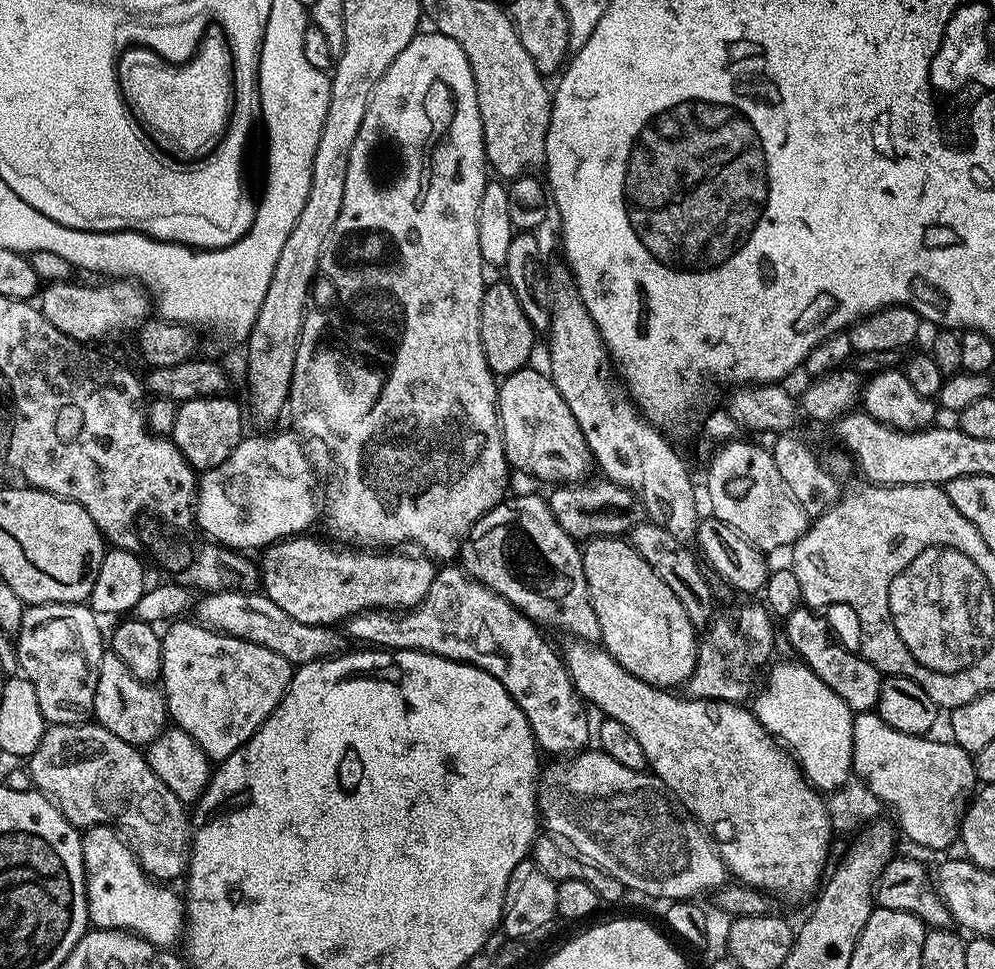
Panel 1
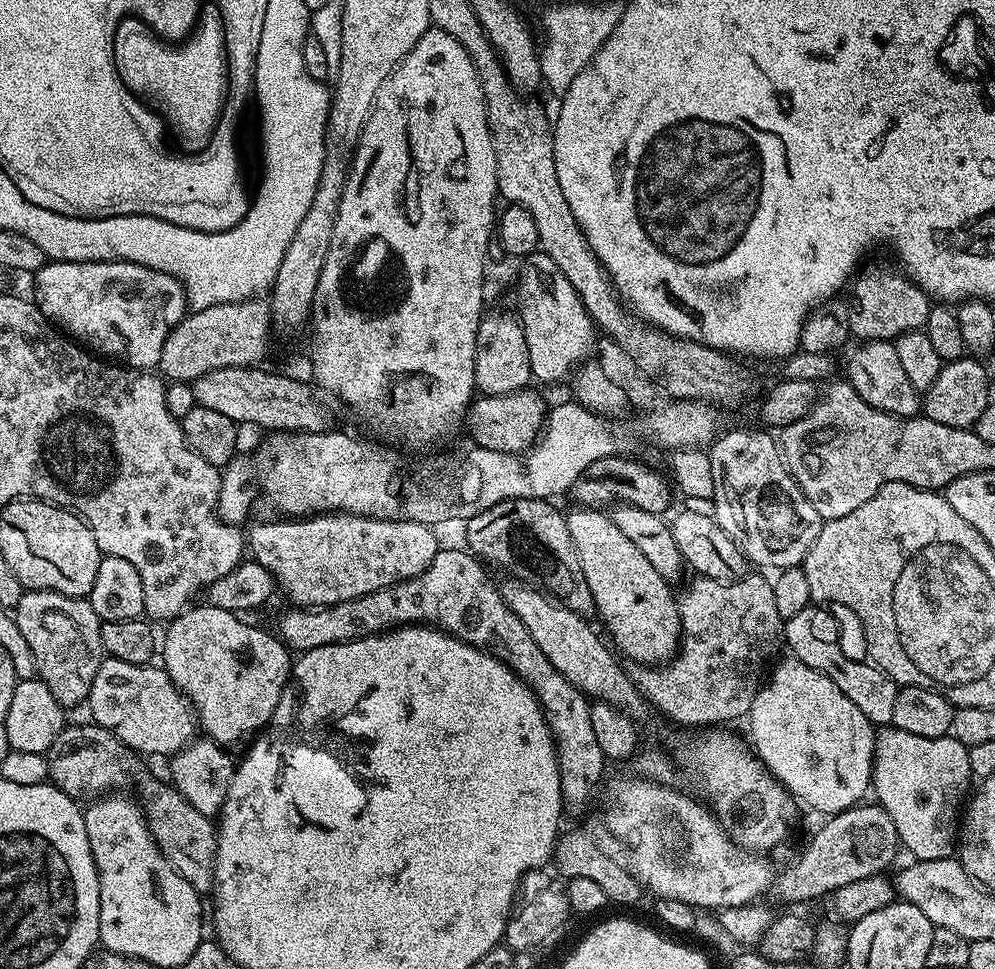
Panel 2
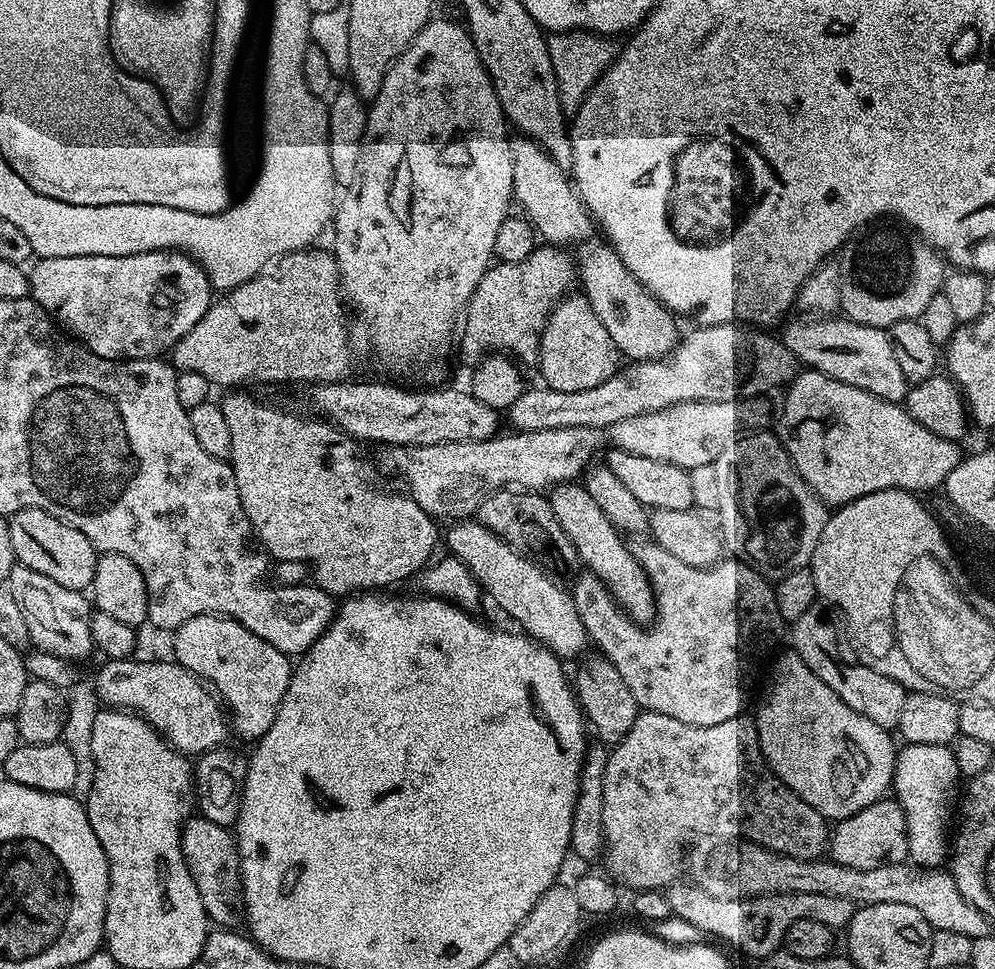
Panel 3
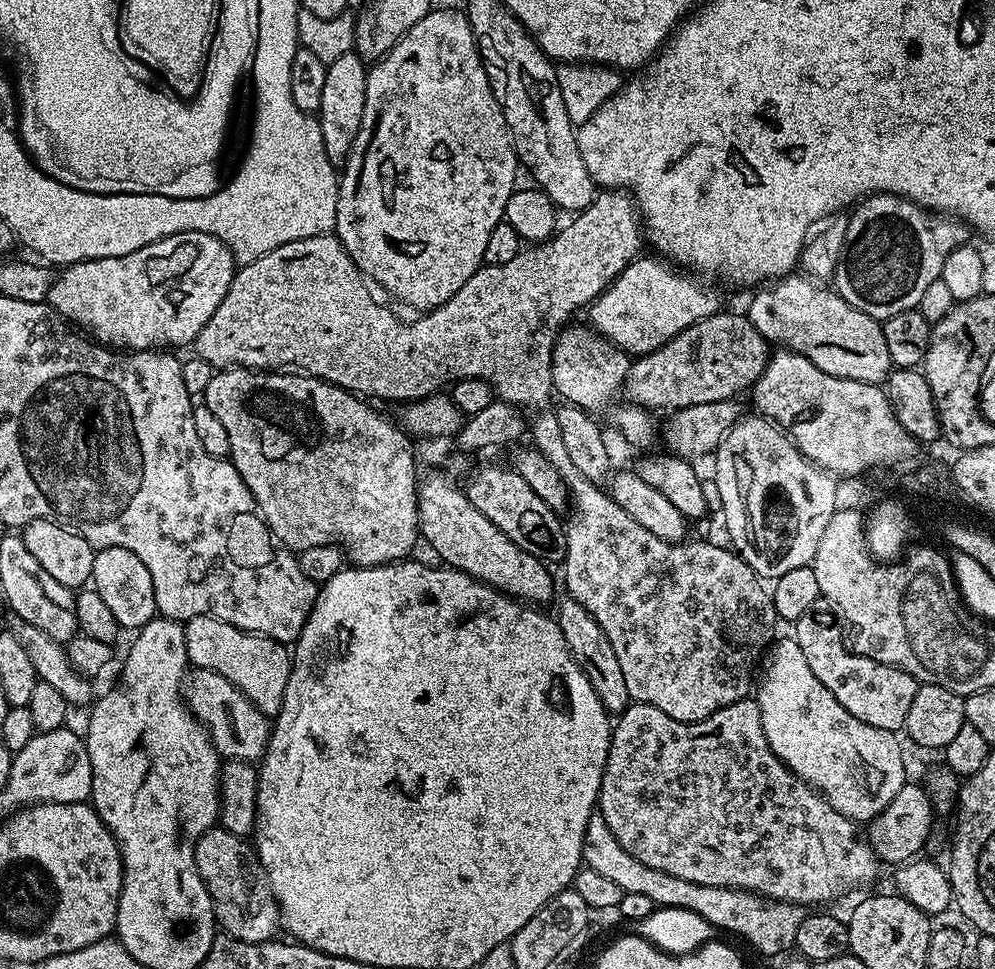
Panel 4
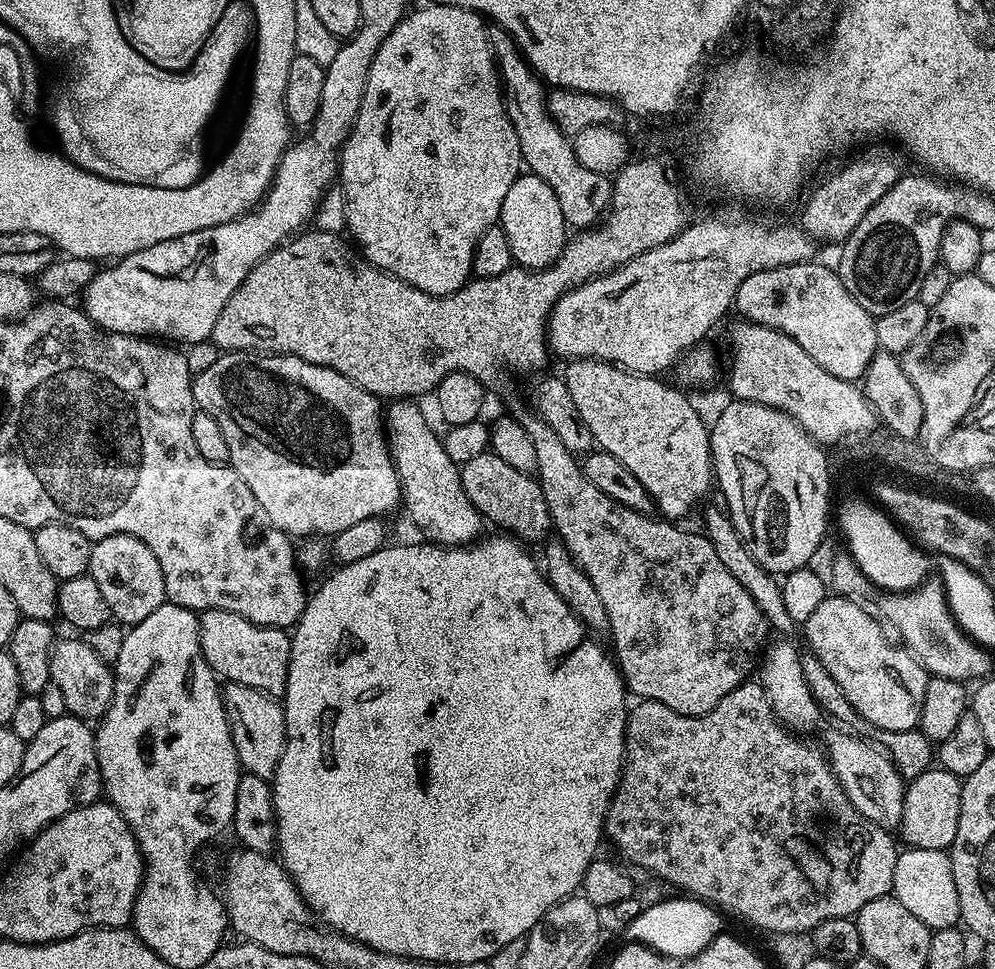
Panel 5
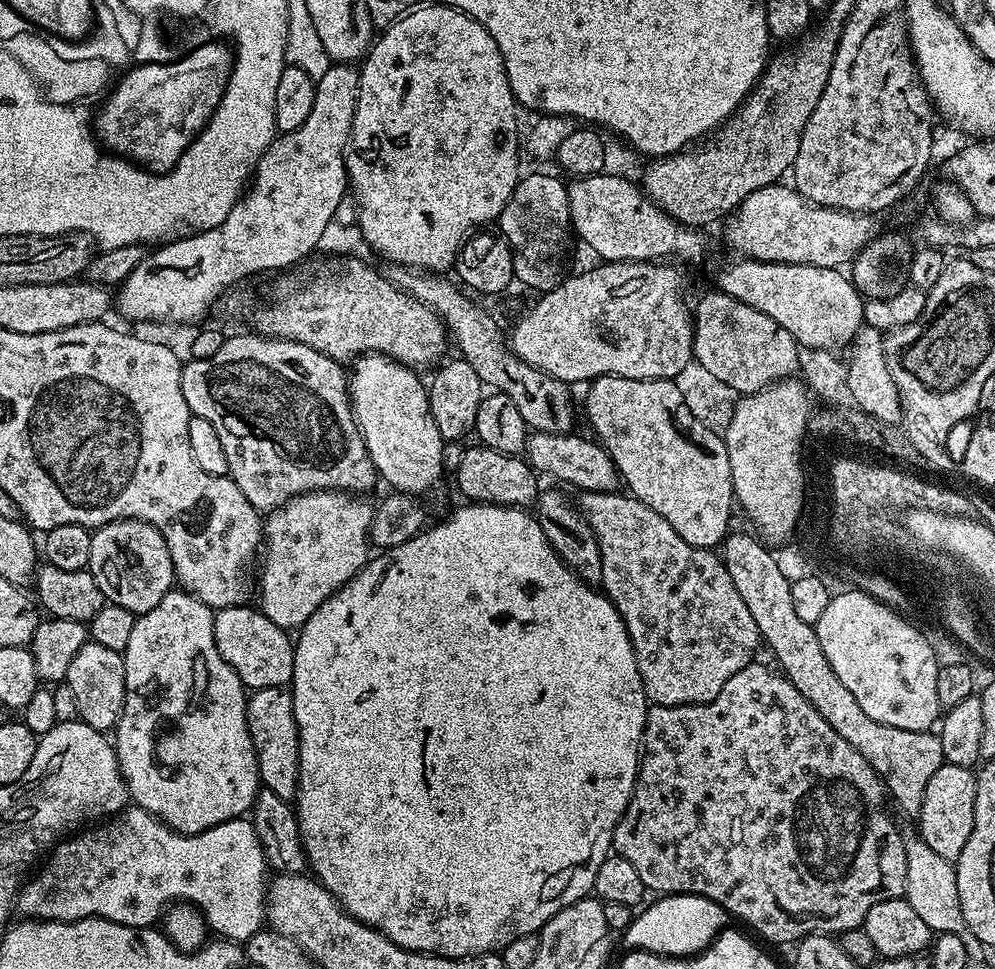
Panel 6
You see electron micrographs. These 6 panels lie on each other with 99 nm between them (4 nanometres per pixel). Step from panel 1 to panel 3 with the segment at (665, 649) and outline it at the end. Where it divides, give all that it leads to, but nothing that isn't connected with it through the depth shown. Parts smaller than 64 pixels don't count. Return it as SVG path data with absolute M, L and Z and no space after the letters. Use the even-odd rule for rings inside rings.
M583 483L556 484L547 493L546 499L554 510L554 518L558 518L558 526L562 526L566 538L570 538L570 542L576 547L576 560L584 563L588 567L585 569L607 586L610 595L631 620L645 626L651 624L656 618L656 599L652 593L652 584L634 558L631 547L627 543L624 545L621 533L610 522L610 518L602 514L598 502L590 498Z

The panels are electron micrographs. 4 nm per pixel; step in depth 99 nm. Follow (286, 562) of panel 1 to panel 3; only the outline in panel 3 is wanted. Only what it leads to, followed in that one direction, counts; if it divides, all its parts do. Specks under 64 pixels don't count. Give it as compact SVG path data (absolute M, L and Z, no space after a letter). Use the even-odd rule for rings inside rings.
M232 390L225 400L221 399L219 401L220 409L222 410L222 414L226 414L226 426L230 426L230 463L232 469L234 470L234 478L238 482L238 494L242 498L242 502L244 503L244 509L246 510L246 518L248 519L248 523L250 525L251 531L254 533L255 539L259 541L262 545L265 552L268 553L269 557L275 558L277 561L282 560L300 560L302 563L310 566L311 575L314 577L315 587L321 588L323 592L328 592L331 594L333 598L344 598L349 594L360 594L365 590L384 590L387 584L396 584L399 580L404 580L407 576L415 577L417 573L421 571L433 559L432 551L436 548L436 528L438 528L437 521L433 520L432 517L428 516L423 510L422 506L418 506L418 502L414 502L411 496L405 494L403 491L400 492L391 492L388 488L379 488L378 485L372 481L372 468L367 464L366 461L360 457L360 452L356 447L358 447L357 441L352 437L345 434L342 429L336 427L335 424L329 422L324 418L315 418L316 420L311 420L308 416L299 416L296 412L283 412L280 408L275 408L272 404L263 404L260 400L255 400L252 396L247 396L244 393L244 390Z

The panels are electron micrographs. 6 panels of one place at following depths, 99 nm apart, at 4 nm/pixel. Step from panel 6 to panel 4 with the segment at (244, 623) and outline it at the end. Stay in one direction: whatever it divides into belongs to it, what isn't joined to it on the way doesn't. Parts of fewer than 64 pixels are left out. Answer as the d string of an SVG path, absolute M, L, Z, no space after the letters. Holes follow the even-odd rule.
M199 616L184 624L188 659L197 668L214 670L234 682L250 702L262 714L275 718L280 713L282 698L286 694L286 682L292 673L292 657L289 649L268 636L259 636L253 632L243 632L230 622L222 622L213 616Z

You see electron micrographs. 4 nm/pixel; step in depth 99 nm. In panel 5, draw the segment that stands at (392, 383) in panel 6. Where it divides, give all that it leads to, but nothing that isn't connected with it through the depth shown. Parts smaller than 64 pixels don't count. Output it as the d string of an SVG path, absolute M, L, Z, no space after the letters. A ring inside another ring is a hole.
M400 398L389 403L386 408L386 435L388 447L392 453L392 460L396 463L396 473L400 479L400 498L402 508L408 511L412 524L421 532L425 541L445 546L467 546L481 535L480 524L482 517L480 512L466 498L466 490L462 486L460 469L458 464L451 460L447 448L444 447L443 439L434 429L428 425L424 412L419 408L419 403L408 398Z

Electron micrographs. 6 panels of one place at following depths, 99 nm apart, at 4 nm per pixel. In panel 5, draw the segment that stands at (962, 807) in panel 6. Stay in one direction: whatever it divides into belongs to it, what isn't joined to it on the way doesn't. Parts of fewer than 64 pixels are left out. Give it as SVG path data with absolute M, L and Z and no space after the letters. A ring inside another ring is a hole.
M930 766L922 774L907 781L898 836L912 847L909 849L919 850L924 854L951 849L954 834L958 834L958 818L962 810L961 783L961 777L950 774L939 766Z

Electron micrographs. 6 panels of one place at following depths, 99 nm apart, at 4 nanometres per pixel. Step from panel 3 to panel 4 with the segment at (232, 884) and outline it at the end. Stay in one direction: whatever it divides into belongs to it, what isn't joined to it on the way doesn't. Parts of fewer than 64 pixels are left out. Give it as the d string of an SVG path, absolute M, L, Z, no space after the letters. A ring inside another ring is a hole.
M219 826L211 828L206 834L202 834L202 838L198 838L194 858L198 874L204 880L206 890L212 899L216 922L221 933L251 944L263 944L265 940L271 940L277 935L276 928L278 932L281 927L278 901L272 896L272 887L260 859L256 856L255 847L245 837L230 834Z

